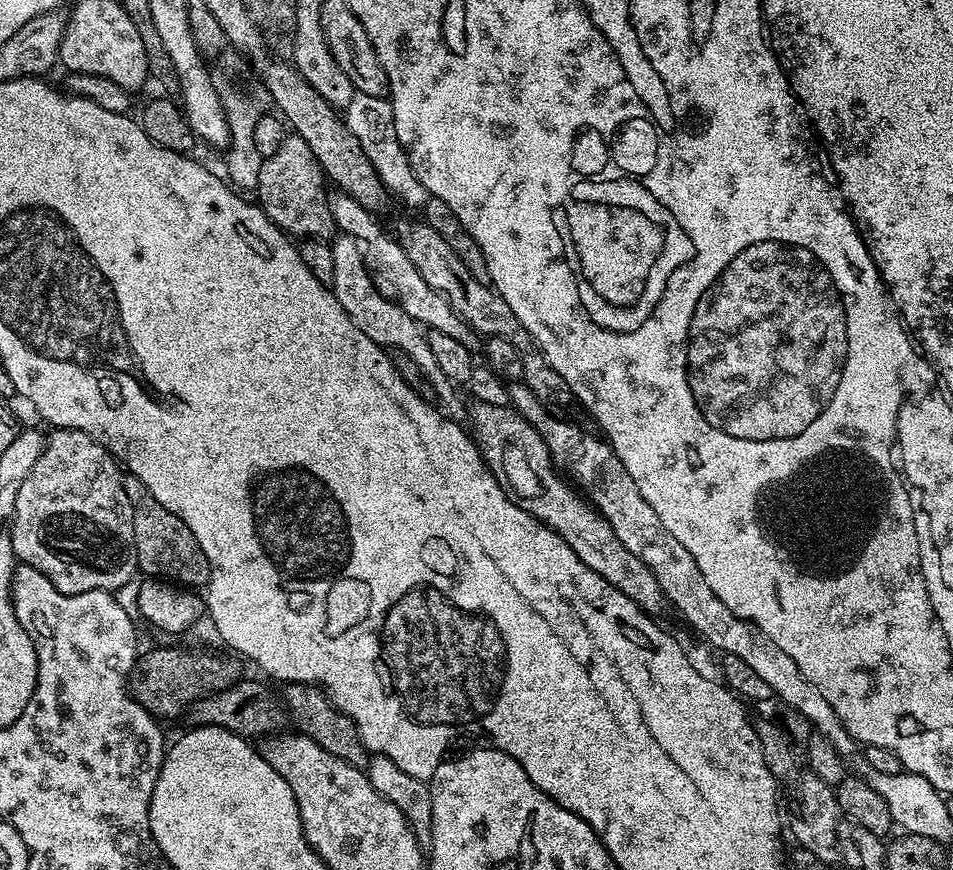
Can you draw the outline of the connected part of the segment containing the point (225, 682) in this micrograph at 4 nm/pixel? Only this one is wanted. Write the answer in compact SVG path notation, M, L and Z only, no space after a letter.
M152 648L141 655L128 678L128 691L150 715L167 722L189 711L202 698L213 696L241 679L241 661L235 655L195 652L192 648Z

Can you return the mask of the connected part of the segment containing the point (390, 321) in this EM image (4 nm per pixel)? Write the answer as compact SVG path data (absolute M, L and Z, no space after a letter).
M337 235L331 241L330 247L334 254L334 282L330 287L332 293L338 298L338 302L342 302L342 310L350 314L354 326L358 326L358 330L362 330L366 338L370 338L381 348L385 350L397 348L405 351L410 358L414 358L422 374L430 380L430 385L434 386L436 400L444 415L457 422L463 421L466 416L466 404L464 408L463 398L456 393L459 392L457 385L451 384L446 374L442 374L442 370L438 367L438 361L434 359L434 354L428 345L425 329L414 318L410 318L410 314L406 314L402 306L383 296L374 286L364 265L362 250L352 236Z

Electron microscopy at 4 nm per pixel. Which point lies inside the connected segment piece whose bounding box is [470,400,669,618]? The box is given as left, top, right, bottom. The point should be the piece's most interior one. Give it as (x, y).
(514, 451)

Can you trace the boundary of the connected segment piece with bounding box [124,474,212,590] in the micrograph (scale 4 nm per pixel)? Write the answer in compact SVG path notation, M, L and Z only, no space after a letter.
M131 474L125 475L126 494L134 509L134 546L139 571L145 577L169 581L175 585L187 586L192 590L200 590L207 585L212 571L206 554L202 554L202 546L198 546L198 538L190 534L190 526L178 518L178 514L170 514L146 486Z

